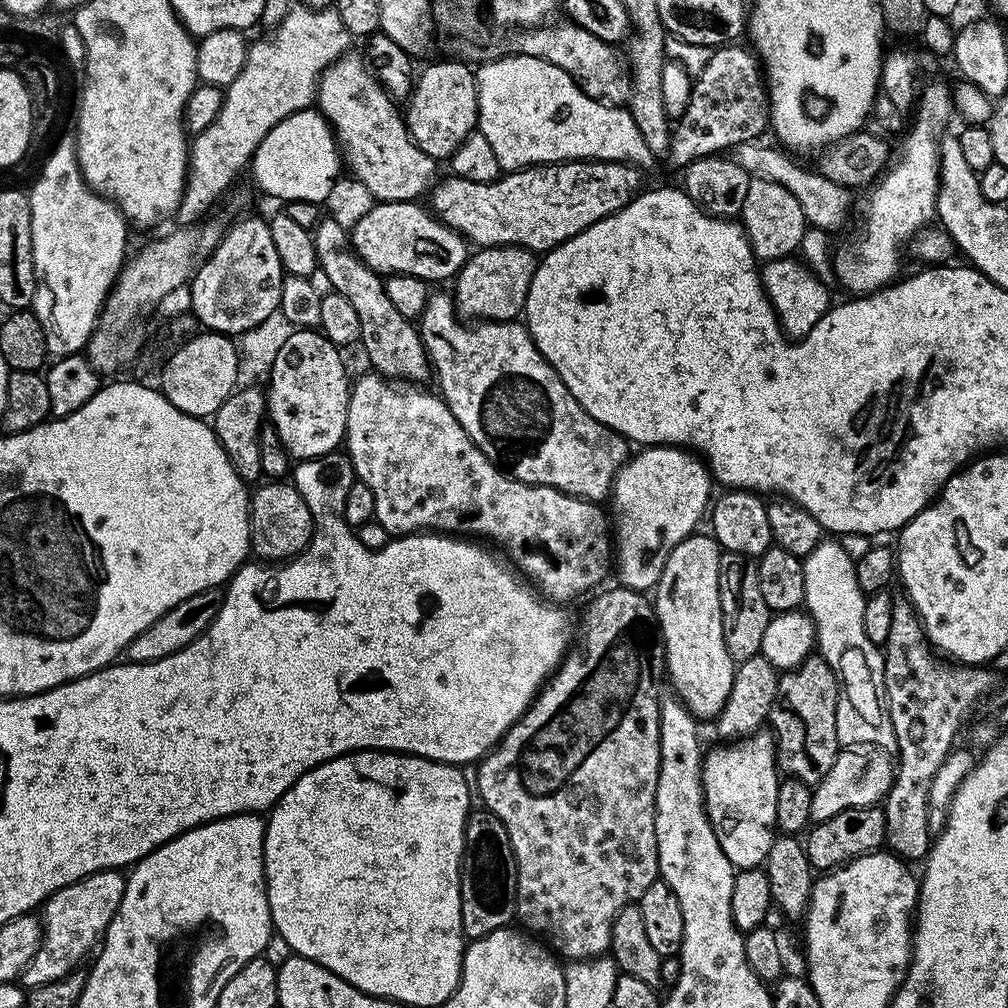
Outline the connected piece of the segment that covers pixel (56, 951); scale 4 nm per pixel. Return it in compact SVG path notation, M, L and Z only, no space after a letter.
M107 868L70 886L62 886L62 890L58 890L44 901L44 937L34 958L30 958L24 972L18 977L19 983L25 989L46 986L46 982L58 982L58 978L77 971L81 967L80 963L88 955L93 955L94 949L103 941L104 931L110 926L114 914L118 914L118 906L122 906L125 879L123 871Z

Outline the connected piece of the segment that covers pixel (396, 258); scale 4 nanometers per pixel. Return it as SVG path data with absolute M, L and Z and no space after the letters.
M388 198L373 203L372 209L350 229L352 250L362 263L384 278L410 274L429 282L451 281L468 260L470 245L424 204L425 209L416 203L420 202L408 198Z

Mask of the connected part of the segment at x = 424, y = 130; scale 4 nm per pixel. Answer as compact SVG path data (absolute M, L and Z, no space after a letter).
M436 60L426 65L415 77L406 107L402 112L404 122L421 153L432 160L447 161L478 128L479 96L475 71L460 60Z

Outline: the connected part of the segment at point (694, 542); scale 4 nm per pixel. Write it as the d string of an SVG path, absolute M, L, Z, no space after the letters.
M700 535L687 536L670 550L662 578L654 589L654 605L672 688L696 720L704 722L719 716L722 706L726 706L730 686L734 686L736 664L726 650L726 638L722 634L722 602L718 590L722 549L712 535Z

